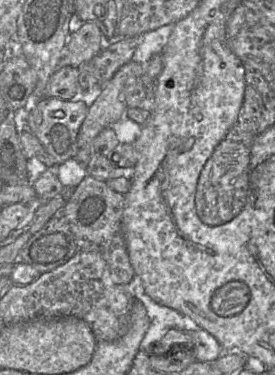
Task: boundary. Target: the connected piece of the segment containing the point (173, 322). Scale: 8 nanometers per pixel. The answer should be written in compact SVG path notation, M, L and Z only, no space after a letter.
M145 295L138 300L142 301L149 318L149 327L141 341L140 348L146 350L149 354L152 345L160 340L168 330L175 328L191 332L198 328L190 317L173 308L159 304Z

